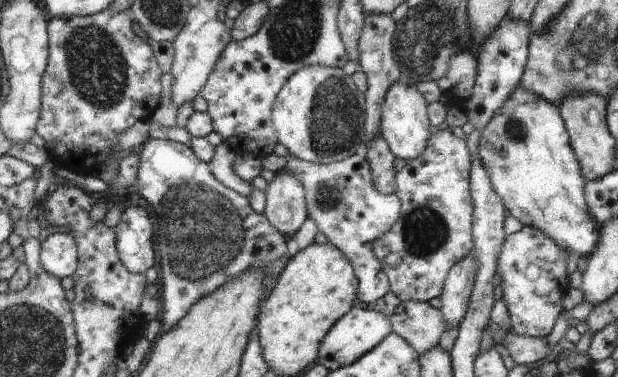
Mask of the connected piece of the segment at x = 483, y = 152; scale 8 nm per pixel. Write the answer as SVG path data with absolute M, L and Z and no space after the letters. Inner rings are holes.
M519 83L503 104L492 114L490 121L480 130L476 154L488 174L492 189L500 198L505 211L549 237L559 248L579 257L589 256L598 241L601 223L594 221L584 201L584 180L578 162L570 147L567 131L557 107L539 95L526 91Z

